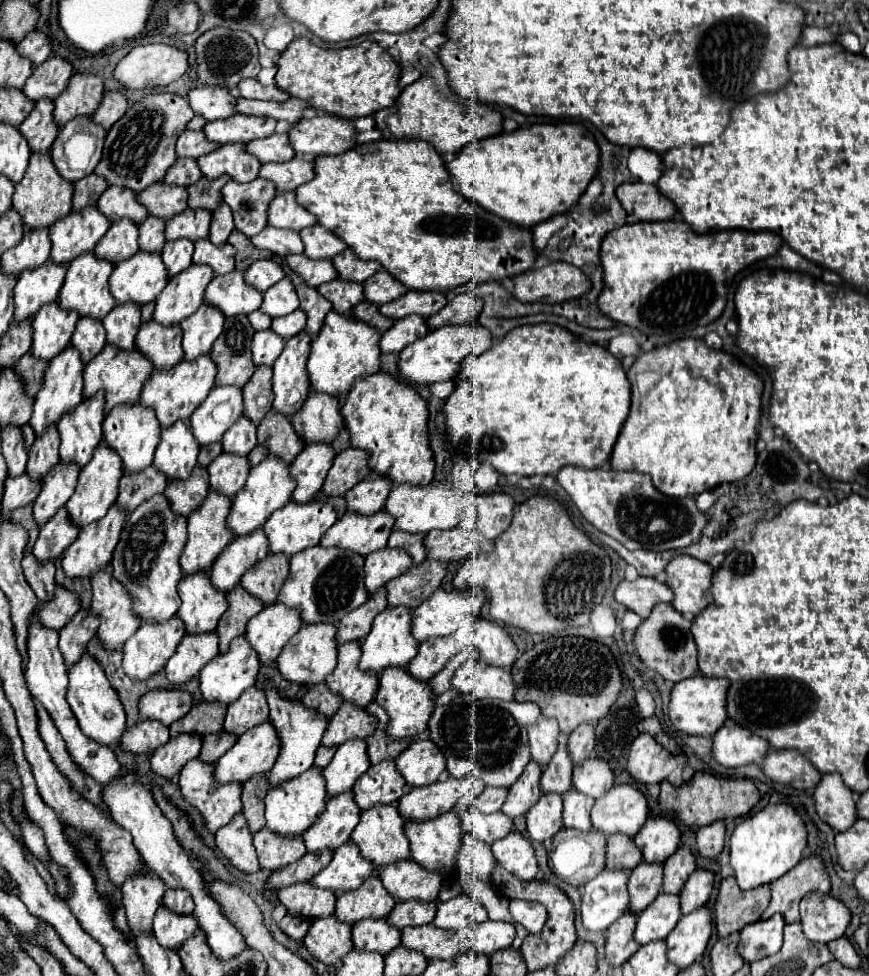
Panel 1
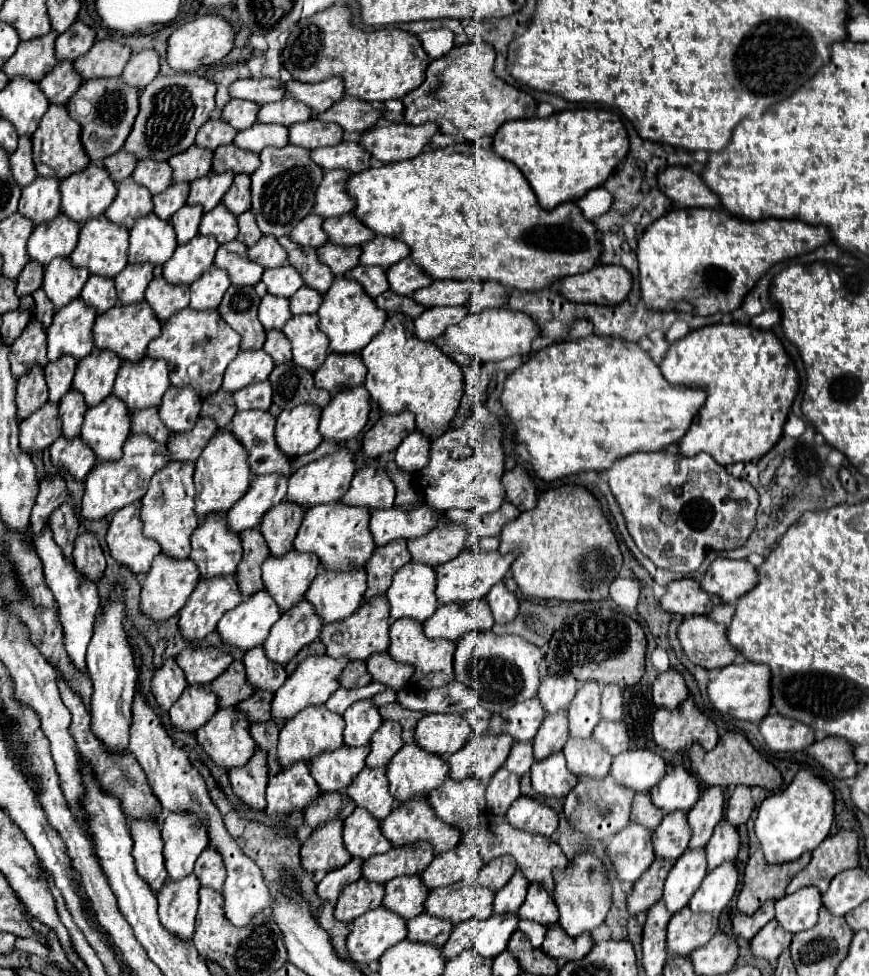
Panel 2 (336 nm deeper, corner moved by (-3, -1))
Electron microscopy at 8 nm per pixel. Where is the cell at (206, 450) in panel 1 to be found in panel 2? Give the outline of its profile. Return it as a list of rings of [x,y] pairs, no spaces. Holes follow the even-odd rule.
[[[218,389],[214,391],[214,395],[208,395],[202,401],[202,415],[212,417],[220,429],[226,429],[230,425],[234,413],[236,413],[234,397],[226,389]]]

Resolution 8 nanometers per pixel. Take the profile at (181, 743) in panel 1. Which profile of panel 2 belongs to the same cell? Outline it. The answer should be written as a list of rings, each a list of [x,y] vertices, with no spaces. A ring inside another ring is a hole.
[[[188,685],[180,699],[170,707],[172,725],[180,731],[196,731],[218,711],[218,695],[210,685]]]

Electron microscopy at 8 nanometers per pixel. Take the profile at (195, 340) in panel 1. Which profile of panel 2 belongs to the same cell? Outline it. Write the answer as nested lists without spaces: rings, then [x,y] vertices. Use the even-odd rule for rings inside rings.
[[[212,265],[200,275],[194,283],[194,297],[190,299],[192,309],[216,309],[222,301],[222,295],[230,287],[230,277],[220,267]]]

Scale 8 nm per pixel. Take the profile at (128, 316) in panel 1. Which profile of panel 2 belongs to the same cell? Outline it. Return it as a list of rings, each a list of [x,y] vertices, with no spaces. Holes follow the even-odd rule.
[[[128,263],[122,273],[114,277],[122,305],[130,305],[144,299],[144,291],[152,279],[152,269],[152,263]]]

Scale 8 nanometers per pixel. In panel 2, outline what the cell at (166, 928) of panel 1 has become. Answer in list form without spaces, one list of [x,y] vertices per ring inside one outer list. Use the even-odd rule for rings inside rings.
[[[184,811],[166,815],[162,839],[168,877],[174,881],[194,871],[194,861],[210,841],[206,823]]]

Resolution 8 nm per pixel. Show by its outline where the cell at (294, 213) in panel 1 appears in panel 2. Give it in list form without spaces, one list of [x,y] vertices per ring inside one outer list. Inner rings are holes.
[[[332,169],[326,171],[324,181],[316,191],[314,213],[322,217],[336,217],[354,211],[354,199],[346,191],[346,181],[352,177],[350,171]]]

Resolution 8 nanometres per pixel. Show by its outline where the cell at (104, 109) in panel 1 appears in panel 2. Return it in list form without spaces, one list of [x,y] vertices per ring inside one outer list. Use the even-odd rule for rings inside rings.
[[[144,49],[140,53],[134,53],[128,61],[128,65],[124,67],[124,81],[128,85],[138,85],[138,87],[146,87],[150,81],[156,79],[160,71],[160,57],[154,49]]]

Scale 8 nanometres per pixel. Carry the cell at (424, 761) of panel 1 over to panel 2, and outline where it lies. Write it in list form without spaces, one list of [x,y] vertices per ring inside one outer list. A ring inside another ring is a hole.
[[[428,713],[418,721],[416,743],[436,755],[450,755],[464,747],[472,727],[458,713]]]

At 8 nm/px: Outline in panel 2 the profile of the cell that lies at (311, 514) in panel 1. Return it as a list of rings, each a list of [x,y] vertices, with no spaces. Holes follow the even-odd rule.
[[[338,445],[338,449],[330,455],[324,455],[322,459],[316,459],[304,467],[300,467],[296,473],[288,479],[288,499],[302,505],[304,509],[318,505],[318,503],[330,503],[342,499],[342,495],[348,491],[350,479],[356,471],[354,453],[348,445]]]

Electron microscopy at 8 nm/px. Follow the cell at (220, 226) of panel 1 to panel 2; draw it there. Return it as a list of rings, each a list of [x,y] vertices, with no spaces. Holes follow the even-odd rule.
[[[238,173],[230,185],[230,189],[226,191],[222,203],[234,213],[240,215],[244,211],[250,209],[250,175],[246,173]]]

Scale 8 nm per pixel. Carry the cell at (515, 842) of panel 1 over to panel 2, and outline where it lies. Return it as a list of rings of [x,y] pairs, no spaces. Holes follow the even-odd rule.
[[[520,795],[512,803],[506,817],[510,819],[512,827],[530,831],[536,835],[552,837],[558,829],[558,811],[538,799],[526,797],[526,795]]]

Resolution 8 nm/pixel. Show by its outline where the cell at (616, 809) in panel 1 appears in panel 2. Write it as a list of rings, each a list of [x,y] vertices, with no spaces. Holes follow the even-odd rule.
[[[628,749],[614,757],[610,775],[634,791],[650,791],[666,773],[666,759],[648,749]]]

